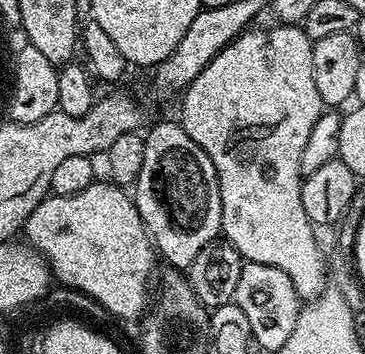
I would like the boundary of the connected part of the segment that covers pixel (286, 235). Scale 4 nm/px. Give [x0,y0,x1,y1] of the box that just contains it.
[179,24,326,302]

